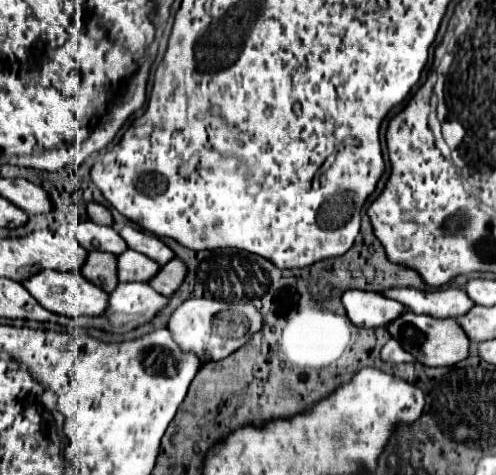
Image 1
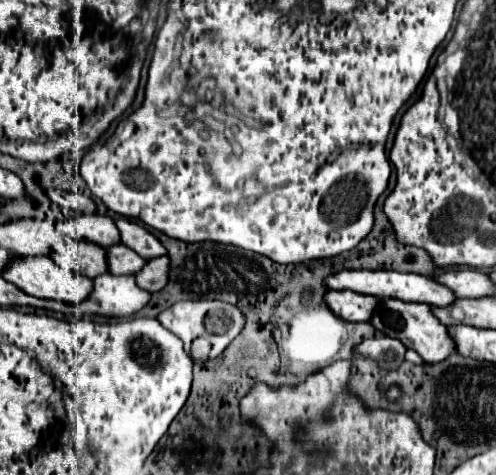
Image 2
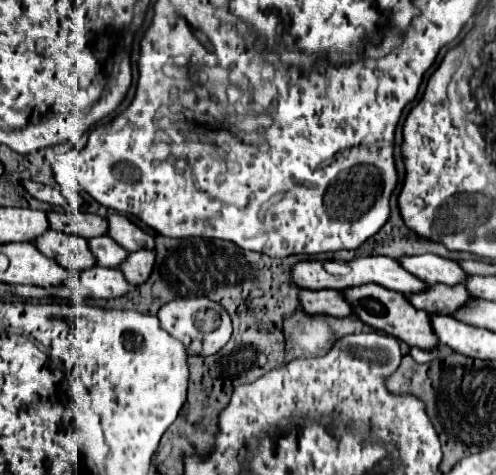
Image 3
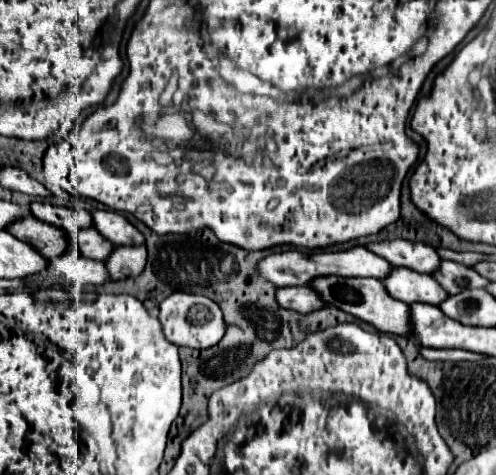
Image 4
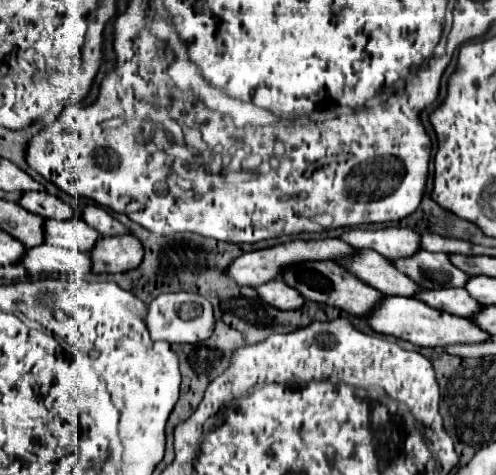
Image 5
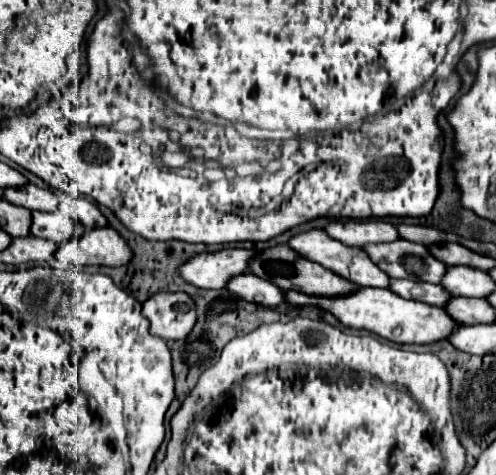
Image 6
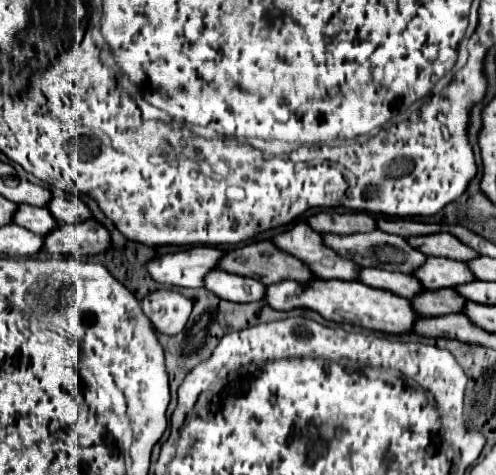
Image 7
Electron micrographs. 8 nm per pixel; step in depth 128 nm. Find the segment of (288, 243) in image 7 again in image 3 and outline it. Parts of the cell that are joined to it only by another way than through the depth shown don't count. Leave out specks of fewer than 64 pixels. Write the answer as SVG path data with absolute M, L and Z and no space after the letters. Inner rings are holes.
M434 284L428 292L420 292L416 296L406 296L412 306L426 310L430 314L454 314L462 306L468 304L470 292L464 286L444 286Z

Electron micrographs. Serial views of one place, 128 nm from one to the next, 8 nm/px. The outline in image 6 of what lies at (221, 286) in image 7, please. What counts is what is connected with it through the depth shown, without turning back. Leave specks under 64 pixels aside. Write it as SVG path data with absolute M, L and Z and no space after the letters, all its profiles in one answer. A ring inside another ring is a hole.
M254 274L238 276L236 280L228 282L226 288L242 296L244 300L250 300L262 306L280 306L286 302L282 288L278 288L276 284L268 284L268 280L262 280Z

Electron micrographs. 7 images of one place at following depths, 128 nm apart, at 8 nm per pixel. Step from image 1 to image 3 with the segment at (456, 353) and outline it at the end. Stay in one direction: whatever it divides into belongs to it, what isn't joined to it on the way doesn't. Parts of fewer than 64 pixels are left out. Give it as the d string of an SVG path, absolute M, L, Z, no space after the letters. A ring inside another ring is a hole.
M364 284L364 286L356 286L356 288L348 288L344 290L344 296L348 298L350 306L354 308L354 314L368 326L372 326L374 330L382 330L402 342L406 342L408 346L416 346L420 350L434 350L438 346L438 338L432 330L430 324L430 314L424 310L414 308L412 304L408 304L406 296L380 288L376 284Z

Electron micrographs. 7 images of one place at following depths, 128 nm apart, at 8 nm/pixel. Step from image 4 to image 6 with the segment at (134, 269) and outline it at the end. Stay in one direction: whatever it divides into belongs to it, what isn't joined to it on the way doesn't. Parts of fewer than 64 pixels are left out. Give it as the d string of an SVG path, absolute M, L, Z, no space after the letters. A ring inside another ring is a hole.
M106 226L86 230L80 240L68 240L56 252L56 260L80 256L80 266L124 266L132 260L132 250L120 234Z

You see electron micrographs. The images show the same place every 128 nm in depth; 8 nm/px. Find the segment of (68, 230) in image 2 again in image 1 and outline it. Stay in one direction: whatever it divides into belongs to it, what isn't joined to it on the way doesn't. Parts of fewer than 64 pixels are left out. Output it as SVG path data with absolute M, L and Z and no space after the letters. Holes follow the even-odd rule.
M86 220L78 226L76 238L88 252L102 250L102 252L112 252L112 254L122 254L124 250L128 250L128 246L124 244L124 240L114 228L94 224L92 220Z

